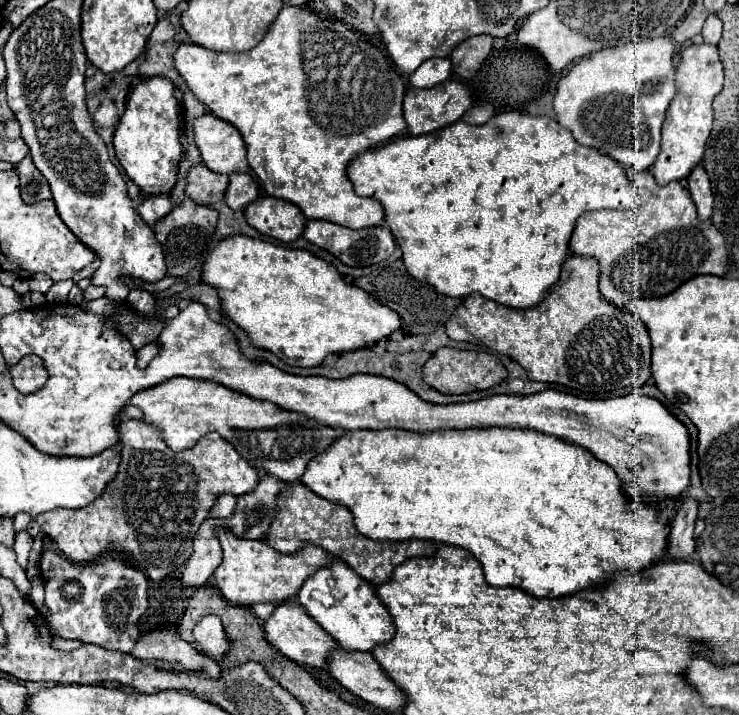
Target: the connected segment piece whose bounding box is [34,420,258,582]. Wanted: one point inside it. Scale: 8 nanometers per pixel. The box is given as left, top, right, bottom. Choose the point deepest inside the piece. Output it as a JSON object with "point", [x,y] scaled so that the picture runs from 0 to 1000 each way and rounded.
{"point":[203,716]}

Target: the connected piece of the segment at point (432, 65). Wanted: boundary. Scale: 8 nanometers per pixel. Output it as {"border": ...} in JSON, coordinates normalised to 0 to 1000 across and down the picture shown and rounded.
{"border":[[[585,81],[585,84],[574,87],[568,95],[563,95],[563,101],[552,106],[552,112],[563,123],[585,123],[593,115],[604,112],[606,106],[609,106],[609,84],[606,81]]]}

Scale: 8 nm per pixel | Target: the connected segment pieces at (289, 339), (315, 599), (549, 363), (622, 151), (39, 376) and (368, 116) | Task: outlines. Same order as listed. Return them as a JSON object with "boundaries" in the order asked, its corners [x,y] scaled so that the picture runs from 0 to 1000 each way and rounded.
{"boundaries":[[[[311,330],[290,344],[273,369],[271,386],[276,397],[295,406],[303,439],[336,467],[341,484],[363,490],[395,512],[436,509],[444,495],[463,495],[509,481],[544,459],[541,442],[533,434],[509,422],[490,403],[468,397],[449,369],[417,350],[392,350],[336,330]]],[[[449,780],[447,792],[438,792],[411,814],[403,828],[403,842],[471,912],[503,912],[509,903],[528,898],[536,887],[528,856],[512,836],[509,822],[455,780]]],[[[771,358],[763,369],[760,369],[760,380],[758,380],[758,389],[755,394],[744,403],[744,408],[739,411],[739,417],[728,425],[728,428],[720,428],[720,431],[712,431],[712,434],[701,434],[701,431],[690,431],[690,428],[682,428],[682,425],[674,425],[668,420],[660,420],[650,411],[636,411],[628,417],[628,422],[614,434],[612,445],[604,450],[604,464],[612,476],[631,476],[631,478],[639,478],[639,481],[650,481],[650,484],[658,484],[668,492],[677,492],[677,495],[685,495],[690,498],[693,503],[698,503],[712,520],[714,520],[714,529],[717,531],[725,531],[725,534],[744,534],[744,537],[760,537],[760,540],[769,540],[769,543],[777,543],[777,545],[788,545],[793,554],[809,554],[809,551],[817,551],[817,548],[828,548],[828,545],[836,545],[836,543],[847,543],[847,540],[855,540],[855,543],[866,543],[869,537],[877,534],[880,529],[880,470],[877,470],[877,462],[874,456],[861,445],[855,442],[847,431],[836,431],[836,428],[828,428],[823,420],[817,420],[817,414],[812,411],[812,403],[809,403],[809,386],[812,386],[812,372],[804,361],[796,361],[796,358]]],[[[882,53],[871,59],[853,59],[844,64],[828,64],[790,78],[758,109],[750,131],[750,157],[758,176],[774,185],[777,196],[788,204],[806,207],[815,215],[828,218],[834,227],[858,238],[877,238],[893,213],[893,179],[899,171],[901,151],[915,134],[912,117],[912,62],[904,53]]],[[[35,498],[22,512],[16,512],[16,531],[27,548],[38,551],[49,548],[54,540],[62,537],[65,520],[51,498]]],[[[387,6],[368,39],[341,70],[287,73],[257,59],[238,70],[235,87],[260,131],[292,165],[306,168],[325,182],[336,210],[333,224],[363,274],[401,285],[414,305],[433,305],[468,319],[484,322],[517,313],[520,294],[514,291],[514,283],[482,274],[468,249],[468,232],[484,213],[522,199],[549,179],[544,162],[547,115],[517,70],[479,42],[471,42],[460,28],[438,25],[417,11]]]]}

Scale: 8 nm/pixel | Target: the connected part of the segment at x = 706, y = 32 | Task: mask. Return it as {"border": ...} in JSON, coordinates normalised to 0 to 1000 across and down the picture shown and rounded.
{"border":[[[969,20],[958,22],[953,39],[950,39],[950,50],[953,50],[953,59],[958,62],[972,62],[974,50],[977,50],[977,31],[969,25]]]}

